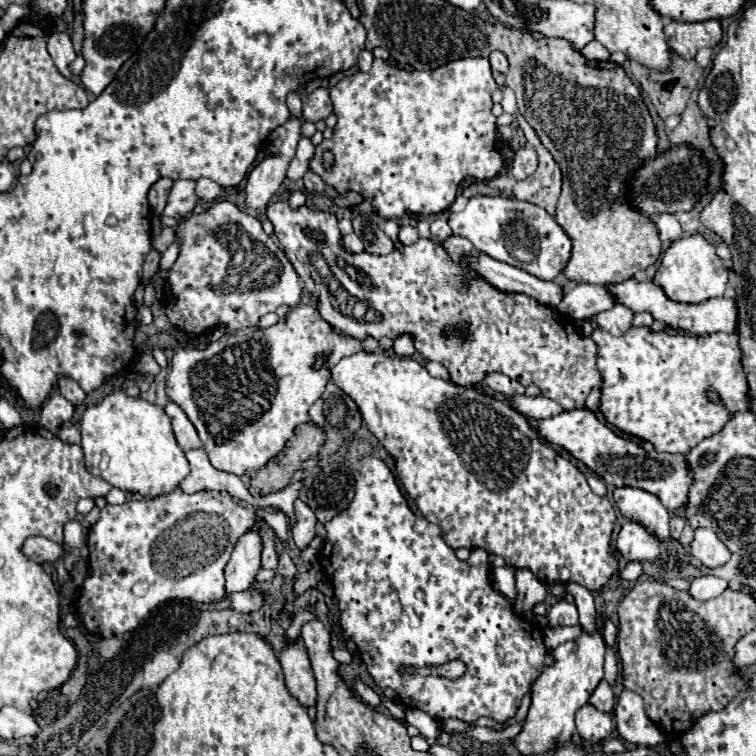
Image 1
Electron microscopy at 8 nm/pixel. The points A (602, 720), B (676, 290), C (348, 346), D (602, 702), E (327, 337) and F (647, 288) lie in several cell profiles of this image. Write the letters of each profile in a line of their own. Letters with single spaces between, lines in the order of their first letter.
A
B
C E
D
F

